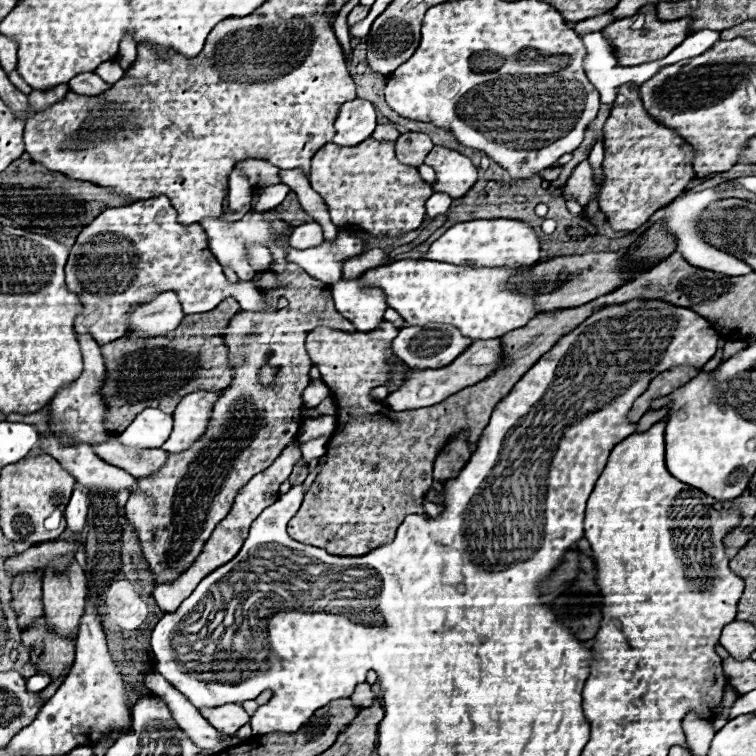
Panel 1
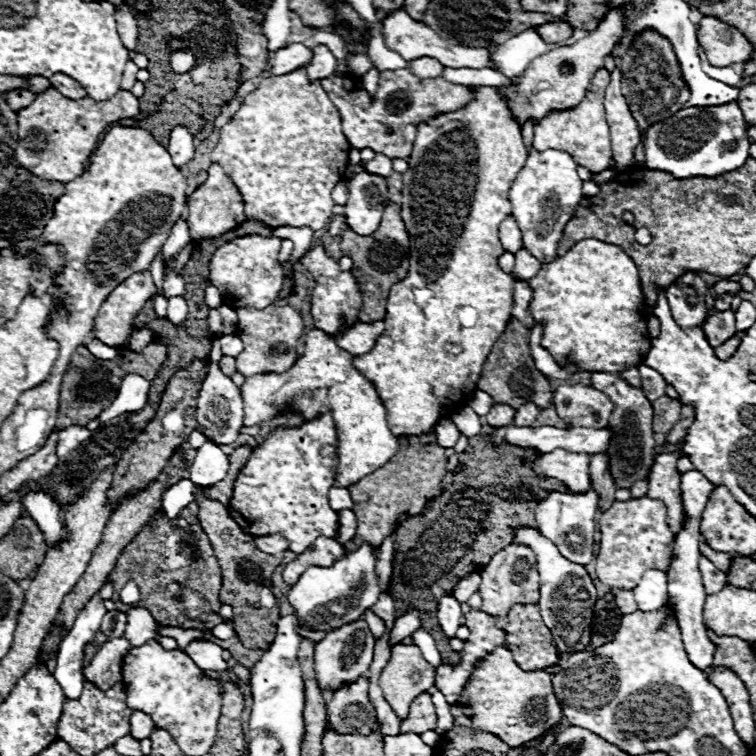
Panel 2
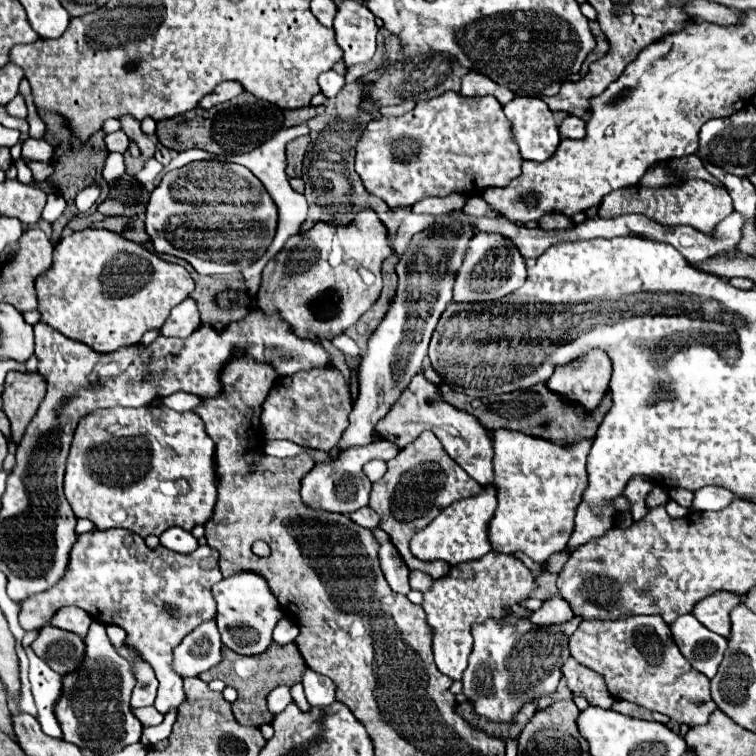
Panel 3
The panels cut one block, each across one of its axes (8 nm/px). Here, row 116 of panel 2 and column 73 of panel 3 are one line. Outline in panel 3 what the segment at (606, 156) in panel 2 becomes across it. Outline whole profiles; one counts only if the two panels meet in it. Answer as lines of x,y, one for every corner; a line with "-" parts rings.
92,530
86,534
80,534
76,544
70,552
68,568
60,582
56,582
52,588
48,588
42,594
28,596
20,602
20,626
30,630
40,630
50,622
50,618
56,614
62,606
78,606
86,610
94,620
102,624
116,624
126,630
124,644
128,648
134,648
138,656
148,662
158,678
158,692
154,700
154,708
160,714
166,714
170,708
178,708
180,702
184,702
184,690
182,690
182,678
172,670
172,650
182,642
182,638
192,632
196,626
200,626
206,620
212,620
216,616
216,602
210,592
212,584
220,582
222,574
218,568
218,552
208,546
198,546
192,554
178,554
164,546
158,546
156,550
148,550
144,546
144,540
128,530

